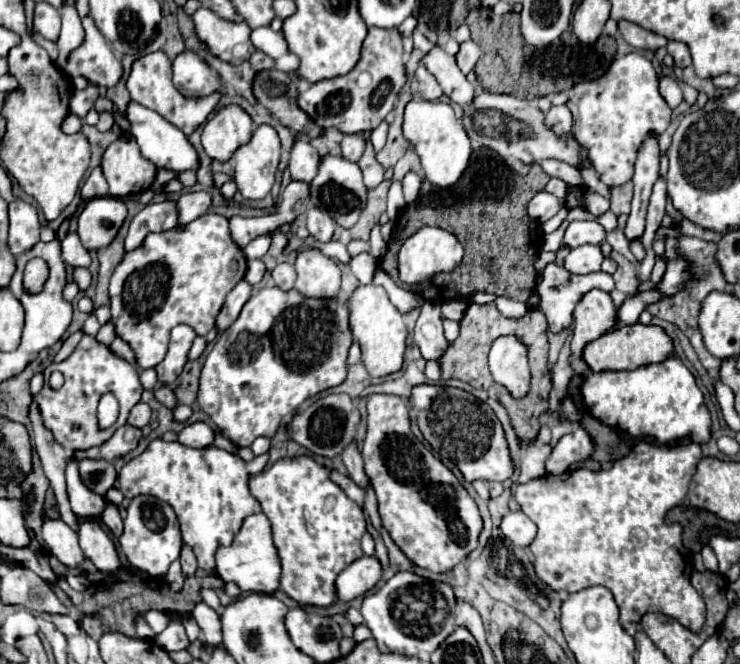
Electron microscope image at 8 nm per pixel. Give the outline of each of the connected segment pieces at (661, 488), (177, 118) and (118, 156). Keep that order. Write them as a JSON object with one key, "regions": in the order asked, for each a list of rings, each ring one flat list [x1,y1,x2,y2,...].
{"regions":[[[639,442,633,446,633,450,629,452,629,456,617,460,609,470,599,470,599,472,593,472,593,470,587,470,587,468,577,468,577,470,567,470,559,476,551,476,551,474,545,474,537,480,531,480,527,484,519,484,517,490,515,490,515,498,521,506,521,512,525,516,529,516,529,520,533,520,537,524,537,536,535,540,531,542,531,552,535,556,535,572,537,576,547,584,551,586,553,590,565,590,565,592,579,592,583,588,589,588,589,586,595,586,595,584,601,584,605,588,609,588,615,596,615,602,619,606,619,612,621,612,621,624,625,622,639,622,641,616,645,612,661,612,661,614,667,614,671,618,675,618,683,628,689,628,691,632,699,632,705,624,705,602,703,598,697,594,697,590,691,586,689,582,689,576,693,572,693,564,691,564,691,556,687,554,687,550,683,550,683,544,681,544,681,526,677,524,665,524,665,514,679,506,687,494,687,486,689,486,689,480,693,478,693,472,695,472,695,466,697,462,701,460,701,446,691,442,691,444,651,444,651,442]],[[161,50,135,58,135,62,131,64,129,78,127,78,127,90,131,94,131,100,139,102,145,108,159,112,167,122,181,128,185,132,185,136,191,136,201,124,205,124,205,120,213,114,213,110,221,98,221,94,211,94,205,98,181,96,181,92,177,92,177,88,171,82,171,58]],[[119,138,103,152,103,176,109,184,109,196,127,198,145,192,155,178,155,164,141,156,133,138]]]}

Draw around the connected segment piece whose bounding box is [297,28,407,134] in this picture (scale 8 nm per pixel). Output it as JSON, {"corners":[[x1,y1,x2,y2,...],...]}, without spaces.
{"corners":[[369,28,369,34,361,46,361,58,355,68,345,76,315,82,309,90,299,94,297,104,319,128,335,128,341,134,371,132,393,110,393,104,405,80,407,76,403,66,403,46,397,28]]}

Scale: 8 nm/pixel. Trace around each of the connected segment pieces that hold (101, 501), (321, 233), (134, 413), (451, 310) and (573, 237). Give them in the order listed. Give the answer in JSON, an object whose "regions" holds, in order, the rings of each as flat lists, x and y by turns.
{"regions":[[[75,460,67,462,65,476,67,476,67,494,73,512,79,518,101,518,101,508,105,508,105,498,97,496,81,482]],[[309,208,307,210,307,230,311,232,311,236,315,236,319,242,329,242,335,230,335,222,331,220,331,216,325,216,319,208]],[[137,402,133,408,131,408,131,414,129,414,129,424,131,426,137,426,137,428,143,428,151,418,151,408,149,404,145,402]],[[449,300,441,306,441,314,443,318,449,318,449,320,455,320,459,322,463,318,463,312,467,308,467,302,465,300]],[[581,220,581,222,571,222,563,244,569,248,577,248,581,244,601,244,605,240,607,232,597,220]]]}

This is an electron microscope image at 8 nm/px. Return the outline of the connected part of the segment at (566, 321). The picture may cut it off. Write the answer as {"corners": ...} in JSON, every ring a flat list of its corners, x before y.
{"corners":[[547,264,543,270,543,282,537,286,537,294,541,298,541,312,547,316,547,324,551,332,561,332,571,326,573,322,573,308,575,304,585,296,585,292,601,288,601,290,613,290,613,276,605,272,595,272,595,274,585,274,585,276,573,276,571,272,565,272,563,266]]}

